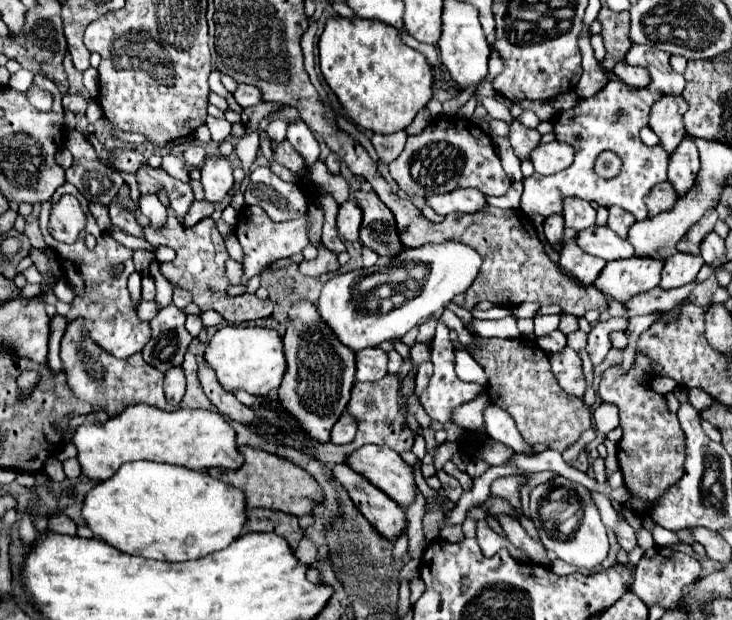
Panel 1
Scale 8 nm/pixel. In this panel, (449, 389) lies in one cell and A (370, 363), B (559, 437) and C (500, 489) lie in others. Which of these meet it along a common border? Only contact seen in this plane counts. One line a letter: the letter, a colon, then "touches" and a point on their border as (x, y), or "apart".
A: apart
B: touches (443, 322)
C: apart

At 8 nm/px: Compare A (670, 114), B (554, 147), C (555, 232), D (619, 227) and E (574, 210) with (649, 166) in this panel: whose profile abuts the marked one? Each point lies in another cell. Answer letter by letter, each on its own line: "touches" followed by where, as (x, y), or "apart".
A: touches (656, 101)
B: touches (566, 167)
C: touches (551, 214)
D: touches (624, 209)
E: touches (575, 197)

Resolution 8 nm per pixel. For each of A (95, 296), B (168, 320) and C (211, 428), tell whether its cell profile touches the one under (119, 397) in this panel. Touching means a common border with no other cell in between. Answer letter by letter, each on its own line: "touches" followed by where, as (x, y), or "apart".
A: touches (97, 344)
B: touches (151, 365)
C: touches (139, 403)

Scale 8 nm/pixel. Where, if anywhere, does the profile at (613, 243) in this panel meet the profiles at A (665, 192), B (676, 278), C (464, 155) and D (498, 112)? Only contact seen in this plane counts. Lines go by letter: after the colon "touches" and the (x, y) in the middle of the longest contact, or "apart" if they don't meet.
A: apart
B: apart
C: apart
D: apart

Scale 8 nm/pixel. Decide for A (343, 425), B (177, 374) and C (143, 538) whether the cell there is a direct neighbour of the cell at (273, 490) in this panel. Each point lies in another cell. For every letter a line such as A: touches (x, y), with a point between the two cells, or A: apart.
A: apart
B: apart
C: touches (235, 487)

